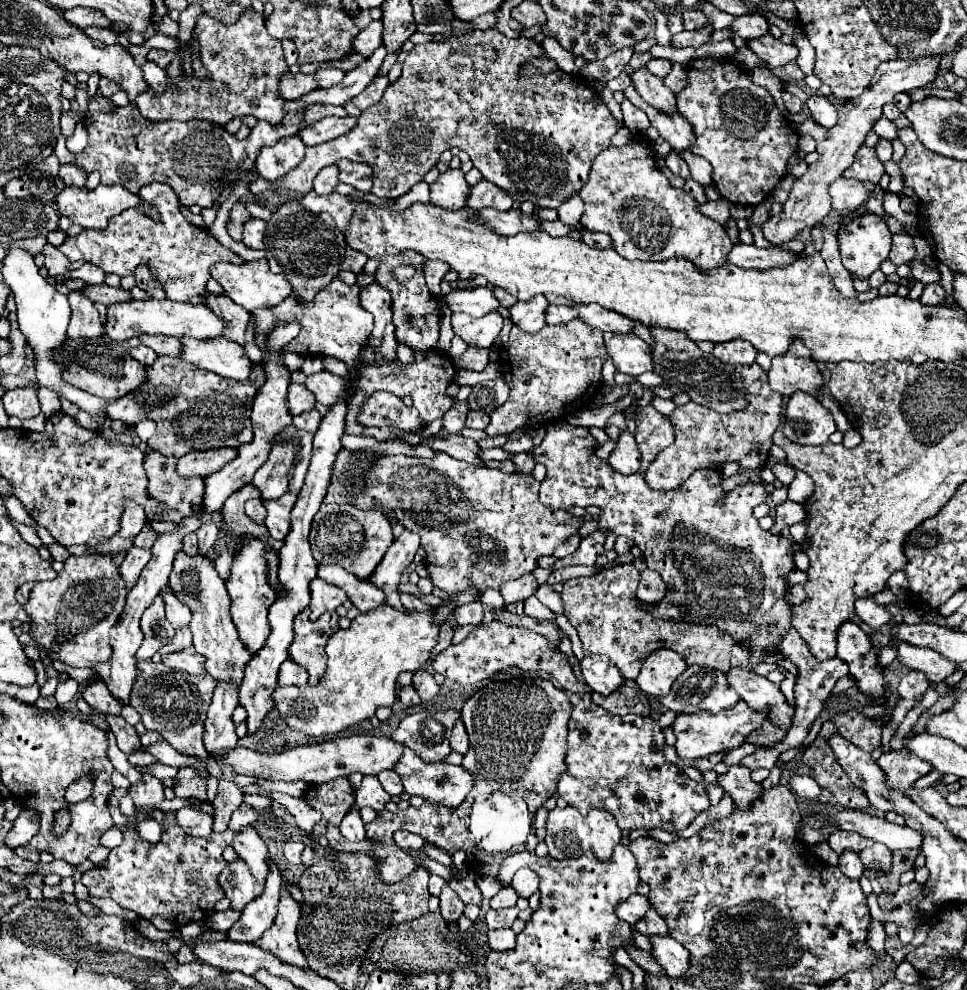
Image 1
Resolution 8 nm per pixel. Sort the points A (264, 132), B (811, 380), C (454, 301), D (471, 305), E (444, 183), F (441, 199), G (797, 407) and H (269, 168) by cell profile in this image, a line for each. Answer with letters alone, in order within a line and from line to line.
A
B
C D
E F
G
H

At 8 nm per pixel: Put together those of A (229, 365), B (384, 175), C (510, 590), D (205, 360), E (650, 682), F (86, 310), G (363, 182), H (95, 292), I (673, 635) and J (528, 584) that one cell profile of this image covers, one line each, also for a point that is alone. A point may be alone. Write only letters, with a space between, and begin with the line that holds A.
A D
B
C J
E
F
G
H
I

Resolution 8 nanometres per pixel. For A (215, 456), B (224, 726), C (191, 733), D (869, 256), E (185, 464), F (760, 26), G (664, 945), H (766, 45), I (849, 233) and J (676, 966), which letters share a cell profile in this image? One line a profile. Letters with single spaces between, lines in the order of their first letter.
A E
B
C
D I
F
G J
H

